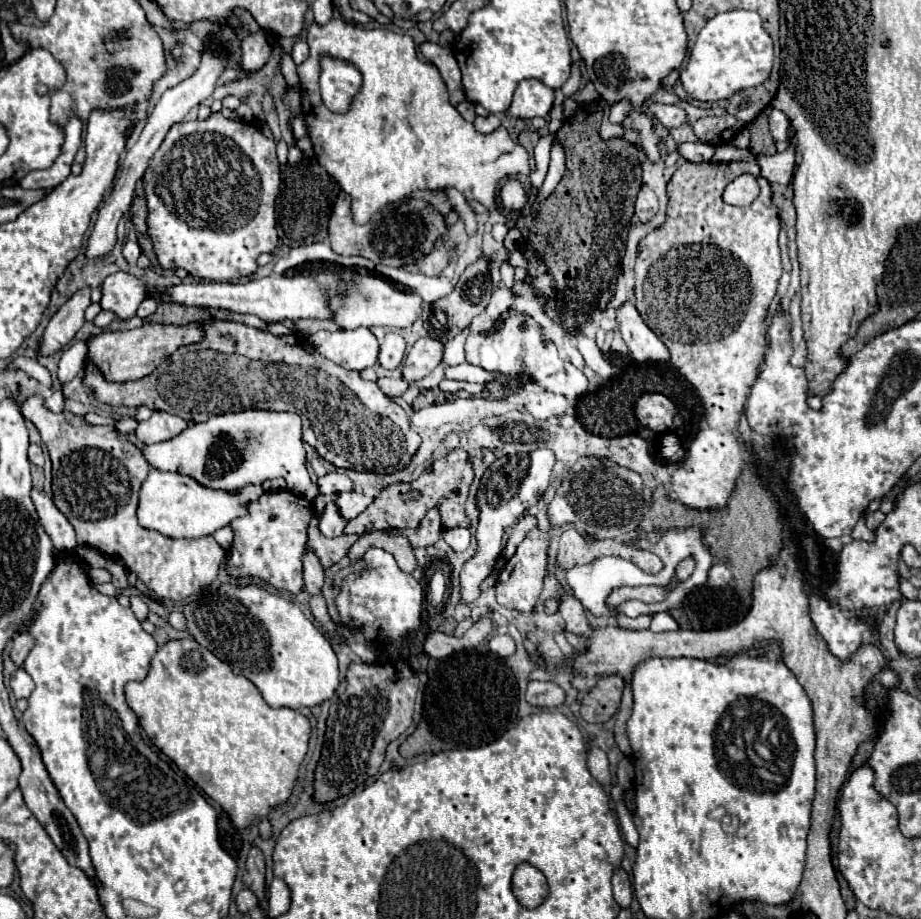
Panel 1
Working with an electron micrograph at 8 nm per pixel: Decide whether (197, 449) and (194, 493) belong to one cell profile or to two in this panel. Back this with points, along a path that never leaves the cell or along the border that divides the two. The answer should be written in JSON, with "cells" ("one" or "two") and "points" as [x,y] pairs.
{"cells":"two","points":[[157,468],[161,471],[188,475],[208,488],[234,492]]}

